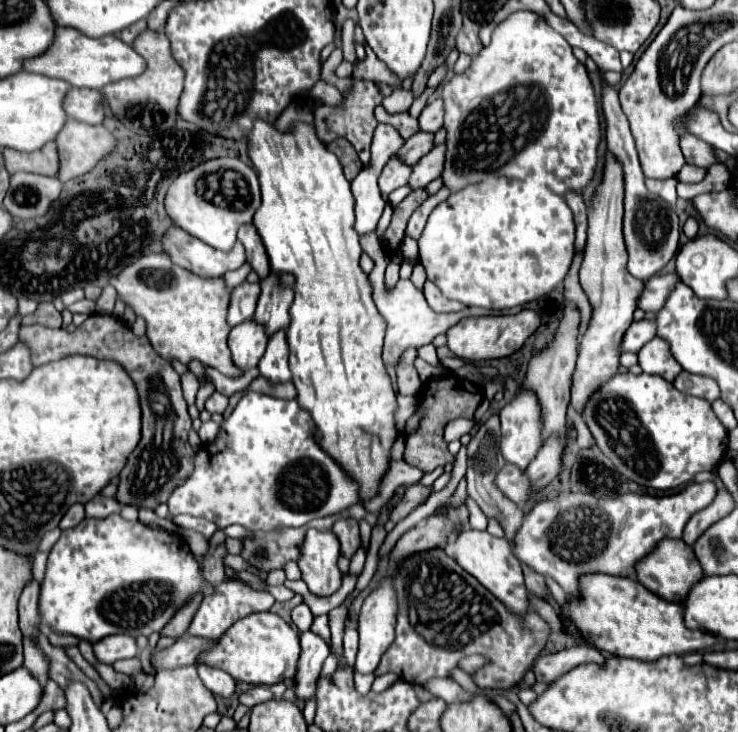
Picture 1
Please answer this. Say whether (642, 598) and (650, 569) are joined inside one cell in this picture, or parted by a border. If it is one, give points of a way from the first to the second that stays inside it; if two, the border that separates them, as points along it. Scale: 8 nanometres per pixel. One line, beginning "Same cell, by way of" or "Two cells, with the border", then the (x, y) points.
Two cells, with the border (636, 578), (641, 585), (644, 585), (649, 591), (661, 597), (661, 599), (681, 604)

